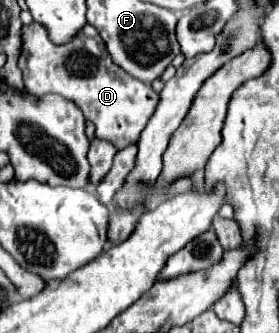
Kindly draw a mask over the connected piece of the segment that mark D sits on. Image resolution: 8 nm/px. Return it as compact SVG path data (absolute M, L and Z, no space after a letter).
M33 21L31 25L23 25L19 67L23 71L23 85L27 93L37 97L59 93L75 101L85 119L95 123L95 135L111 141L117 149L123 149L139 139L139 133L145 129L159 101L159 95L151 89L151 85L123 73L123 69L111 61L103 41L99 41L97 29L89 23L63 45L55 45L41 23Z

